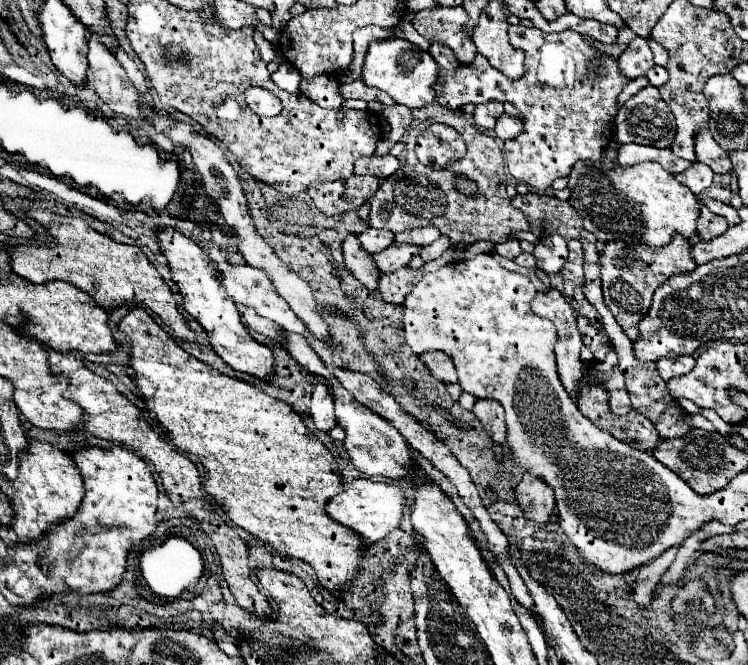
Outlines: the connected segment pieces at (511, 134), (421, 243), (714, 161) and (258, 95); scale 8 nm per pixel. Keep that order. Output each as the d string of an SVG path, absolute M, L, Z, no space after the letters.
M506 113L498 119L498 123L496 123L496 127L494 127L496 135L498 135L502 141L518 137L518 135L522 133L522 129L524 129L524 127L522 127L522 121L516 119L516 117L510 117L510 115L506 115Z
M422 227L422 229L410 229L410 231L402 231L396 233L394 237L394 245L400 243L408 243L408 245L418 245L418 247L426 247L432 241L435 241L441 236L441 233L436 227Z
M702 131L696 137L696 159L706 163L714 173L730 173L732 171L728 153L714 141L710 131Z
M248 89L246 101L258 115L276 115L280 111L280 101L264 89Z

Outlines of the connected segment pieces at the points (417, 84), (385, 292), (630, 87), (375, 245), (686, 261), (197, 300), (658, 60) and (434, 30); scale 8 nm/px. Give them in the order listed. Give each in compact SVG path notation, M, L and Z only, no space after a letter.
M384 39L370 43L366 61L362 67L362 79L366 87L376 87L386 91L396 103L406 105L408 109L426 107L434 101L434 81L438 75L438 65L432 59L430 53L422 53L420 49L414 49L404 39Z
M402 267L398 269L398 273L380 277L380 295L386 303L392 305L402 305L406 295L412 291L412 287L422 279L422 271L420 269L410 269L410 267Z
M646 76L638 77L638 79L632 80L628 85L623 89L621 94L618 96L617 105L620 109L624 103L630 99L633 95L638 93L641 89L648 86L649 82Z
M368 227L364 233L358 235L358 241L360 241L360 245L362 245L362 249L364 249L366 253L374 255L374 253L390 247L392 237L394 237L392 233L384 233L384 231L378 231L378 229Z
M674 237L670 245L664 249L650 249L648 245L612 241L606 243L606 249L600 257L600 277L604 303L616 317L618 325L624 333L634 341L638 337L638 323L648 313L654 291L672 275L692 273L696 269L694 261L690 261L690 243L682 241L682 237Z
M172 227L158 229L156 237L158 237L160 251L164 253L166 263L170 267L172 281L176 283L176 287L184 299L182 301L184 311L204 327L208 341L210 341L212 349L216 351L216 355L234 371L242 371L260 381L270 383L274 379L272 351L266 345L256 343L248 335L248 331L240 323L240 313L238 313L234 301L230 301L230 297L226 297L226 291L222 289L222 283L218 277L218 271L214 269L214 265L210 265L206 253L198 245L194 245L194 241L190 237L182 235L180 231L176 231Z
M650 39L650 41L648 41L648 45L650 45L652 53L654 53L654 63L664 67L664 65L668 63L668 51L666 51L662 45L658 45L654 39Z
M436 7L418 11L412 19L412 25L422 37L432 43L446 45L448 49L452 49L454 57L460 63L470 65L476 53L470 35L464 31L468 19L470 17L462 7Z

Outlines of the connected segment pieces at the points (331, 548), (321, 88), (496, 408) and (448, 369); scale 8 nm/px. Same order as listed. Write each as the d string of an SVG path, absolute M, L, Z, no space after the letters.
M132 307L118 323L118 331L130 341L132 351L128 367L148 413L154 413L164 431L170 433L174 447L194 455L196 461L202 463L204 489L222 511L226 511L238 527L270 543L274 549L310 563L328 591L338 593L342 587L348 587L350 579L360 571L360 555L366 545L362 545L350 529L336 525L336 521L326 517L326 501L342 491L338 465L330 451L318 439L308 435L306 425L296 423L294 409L250 383L226 377L192 355L186 355L186 351L178 347L178 343L168 337L168 333L142 307Z
M316 75L314 79L300 81L300 93L304 97L312 97L316 105L324 105L324 109L340 109L342 97L338 95L338 81L328 75Z
M478 399L474 405L474 415L480 419L484 431L492 439L492 449L496 455L496 461L502 461L502 449L506 445L506 423L504 423L504 409L498 405L498 401L490 399Z
M424 353L420 355L420 361L428 367L430 375L436 377L442 383L458 383L456 377L456 369L454 363L450 361L450 357L446 357L446 353Z

